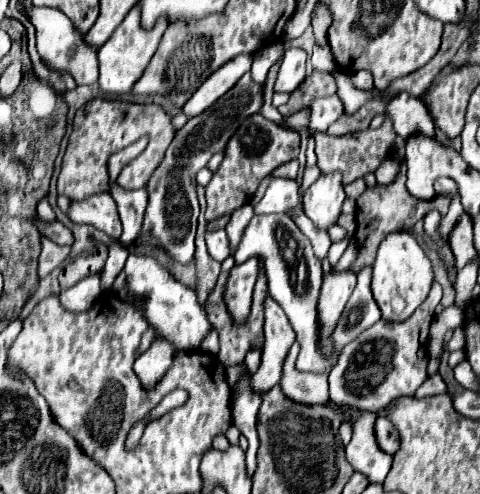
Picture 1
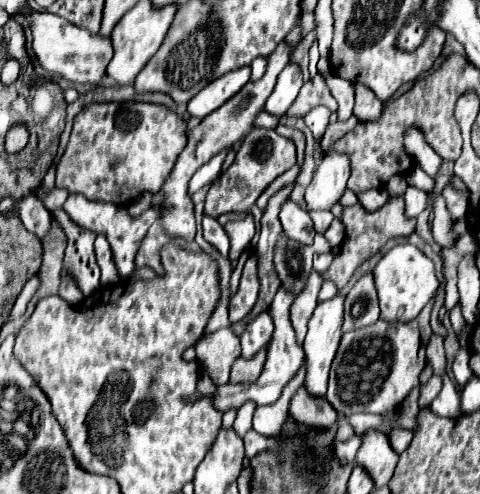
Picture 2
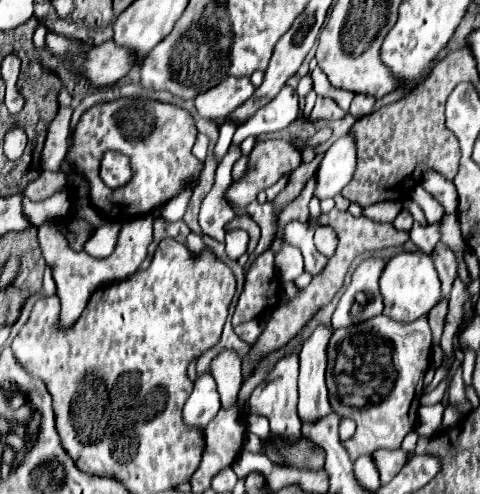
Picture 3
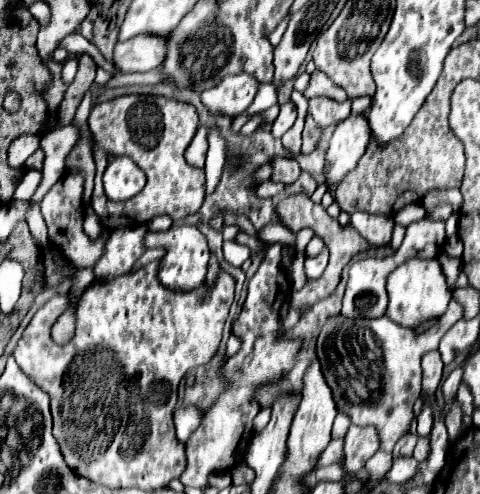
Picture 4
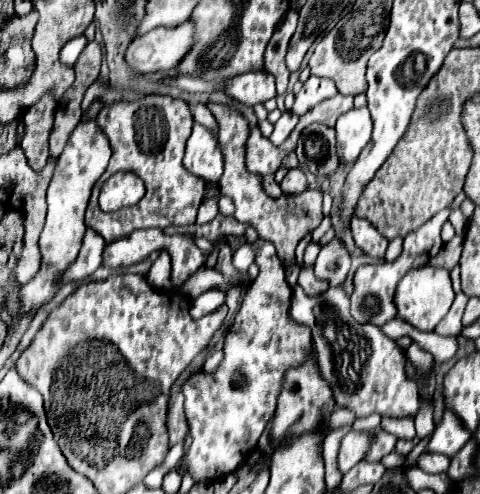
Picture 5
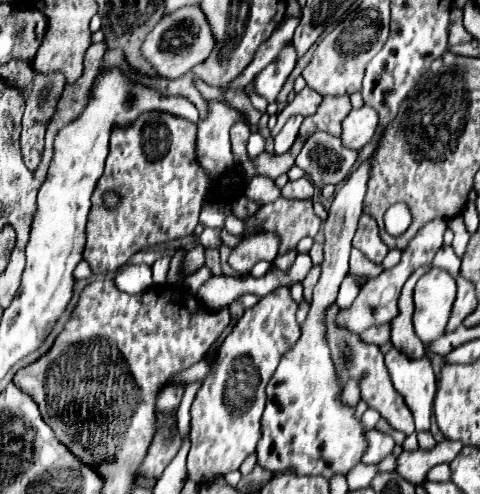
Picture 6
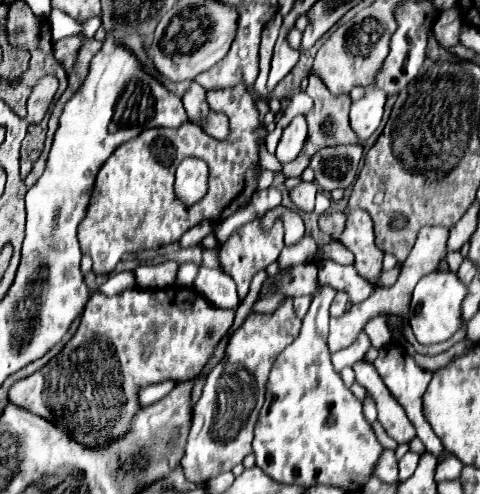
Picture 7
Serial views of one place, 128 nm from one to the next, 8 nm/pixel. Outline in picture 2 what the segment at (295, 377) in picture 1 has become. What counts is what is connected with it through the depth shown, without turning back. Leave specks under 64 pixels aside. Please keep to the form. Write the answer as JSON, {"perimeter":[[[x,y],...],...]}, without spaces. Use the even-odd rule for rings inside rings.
{"perimeter":[[[312,269],[304,290],[302,290],[291,306],[290,319],[294,326],[297,342],[301,346],[307,333],[307,324],[317,305],[317,298],[322,283],[320,275]],[[302,384],[290,400],[290,412],[302,424],[312,424],[314,428],[330,428],[338,420],[338,412],[322,396],[312,396]]]}

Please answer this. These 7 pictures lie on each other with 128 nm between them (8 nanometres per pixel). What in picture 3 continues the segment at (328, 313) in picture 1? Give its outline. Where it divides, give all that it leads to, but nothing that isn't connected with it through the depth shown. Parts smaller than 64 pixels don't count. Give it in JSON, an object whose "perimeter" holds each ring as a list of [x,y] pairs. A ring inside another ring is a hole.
{"perimeter":[[[318,324],[312,336],[302,344],[300,350],[300,376],[298,376],[298,416],[306,422],[318,420],[332,412],[326,390],[326,362],[328,342],[332,336],[330,324]]]}

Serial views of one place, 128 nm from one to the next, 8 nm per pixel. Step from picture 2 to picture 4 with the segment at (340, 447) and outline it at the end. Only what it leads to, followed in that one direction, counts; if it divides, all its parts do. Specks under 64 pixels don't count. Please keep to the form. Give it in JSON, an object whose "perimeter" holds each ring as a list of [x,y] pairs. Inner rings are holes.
{"perimeter":[[[450,302],[444,316],[424,332],[400,328],[386,316],[348,320],[336,316],[326,322],[318,336],[318,358],[324,378],[334,394],[338,412],[350,416],[356,426],[374,426],[378,430],[380,450],[392,452],[394,444],[410,434],[414,420],[412,402],[422,392],[422,356],[438,348],[444,332],[462,318],[462,306]]]}

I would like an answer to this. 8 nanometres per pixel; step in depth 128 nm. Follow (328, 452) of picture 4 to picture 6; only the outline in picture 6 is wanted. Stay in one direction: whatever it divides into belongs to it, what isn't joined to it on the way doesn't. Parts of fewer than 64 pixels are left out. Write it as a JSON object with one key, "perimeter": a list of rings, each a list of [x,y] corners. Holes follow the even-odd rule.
{"perimeter":[[[372,428],[372,430],[366,430],[366,434],[364,434],[364,438],[366,438],[366,452],[362,454],[362,460],[366,462],[366,464],[376,464],[376,462],[380,462],[384,456],[388,456],[390,452],[392,452],[392,448],[394,448],[394,440],[392,440],[392,436],[388,436],[388,434],[382,434],[382,432],[378,432],[376,428]]]}

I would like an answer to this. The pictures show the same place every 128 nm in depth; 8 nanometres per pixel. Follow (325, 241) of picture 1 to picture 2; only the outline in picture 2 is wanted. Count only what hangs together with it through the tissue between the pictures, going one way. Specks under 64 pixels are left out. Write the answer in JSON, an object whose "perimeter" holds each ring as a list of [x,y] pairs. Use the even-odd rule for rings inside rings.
{"perimeter":[[[292,198],[284,200],[282,208],[280,208],[280,222],[284,232],[298,240],[300,244],[312,244],[316,230],[314,230],[314,222],[310,218],[310,214],[306,210],[302,210]],[[330,252],[328,254],[314,254],[314,270],[322,276],[330,268],[332,260],[334,260],[334,256]]]}

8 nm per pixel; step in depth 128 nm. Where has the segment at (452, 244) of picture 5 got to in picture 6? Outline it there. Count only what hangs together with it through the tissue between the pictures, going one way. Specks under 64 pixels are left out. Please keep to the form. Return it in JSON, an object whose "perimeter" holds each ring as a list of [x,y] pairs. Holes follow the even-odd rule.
{"perimeter":[[[426,264],[422,268],[418,268],[404,284],[400,300],[398,300],[398,316],[392,320],[392,344],[396,348],[400,348],[404,354],[410,354],[412,358],[422,358],[426,354],[426,346],[420,342],[420,338],[416,336],[414,328],[412,328],[412,312],[414,312],[414,304],[412,304],[412,290],[416,280],[428,272],[432,268],[432,264]]]}

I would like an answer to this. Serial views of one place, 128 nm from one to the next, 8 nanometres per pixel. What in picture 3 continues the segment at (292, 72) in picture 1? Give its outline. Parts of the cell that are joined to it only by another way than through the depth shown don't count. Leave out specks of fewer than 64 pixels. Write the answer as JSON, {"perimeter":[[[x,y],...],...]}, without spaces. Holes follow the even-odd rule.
{"perimeter":[[[284,86],[278,96],[262,106],[250,120],[240,124],[234,132],[232,146],[238,146],[246,136],[260,136],[266,132],[278,132],[286,128],[298,116],[298,96],[292,86]]]}

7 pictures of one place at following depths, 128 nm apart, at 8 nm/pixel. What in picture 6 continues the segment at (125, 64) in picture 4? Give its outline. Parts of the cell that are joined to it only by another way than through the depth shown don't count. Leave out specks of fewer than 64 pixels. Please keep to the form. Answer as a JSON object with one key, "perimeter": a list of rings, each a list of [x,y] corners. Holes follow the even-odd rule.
{"perimeter":[[[200,6],[180,8],[172,16],[164,16],[142,44],[142,56],[164,78],[178,78],[186,74],[192,66],[200,64],[200,60],[206,60],[208,52],[212,52],[212,34]]]}

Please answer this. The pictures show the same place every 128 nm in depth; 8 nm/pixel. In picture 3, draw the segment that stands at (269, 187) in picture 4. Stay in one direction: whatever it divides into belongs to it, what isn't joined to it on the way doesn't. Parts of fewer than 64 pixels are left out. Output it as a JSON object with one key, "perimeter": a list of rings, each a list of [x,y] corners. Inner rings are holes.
{"perimeter":[[[282,176],[274,186],[270,186],[268,190],[264,190],[264,192],[260,192],[260,196],[258,196],[258,202],[260,204],[266,204],[266,202],[272,202],[274,198],[276,198],[276,194],[286,186],[286,182],[288,182],[288,176]]]}

